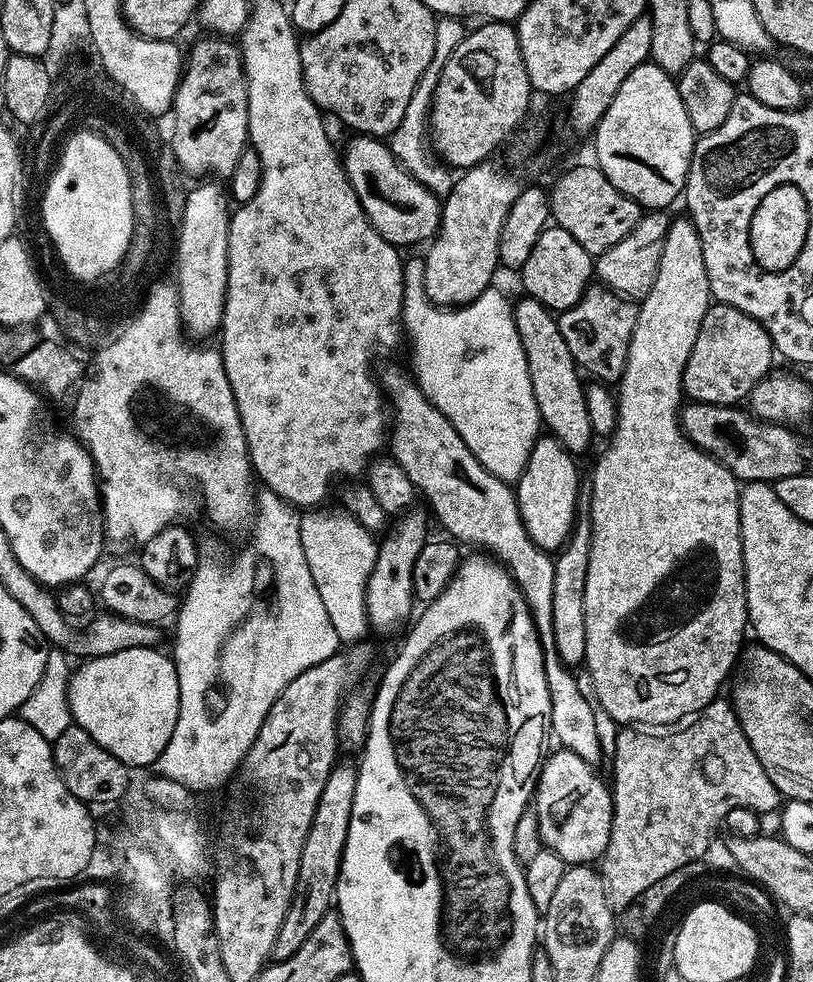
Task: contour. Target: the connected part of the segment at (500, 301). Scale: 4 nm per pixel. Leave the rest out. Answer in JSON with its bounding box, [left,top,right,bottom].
[402,255,542,480]

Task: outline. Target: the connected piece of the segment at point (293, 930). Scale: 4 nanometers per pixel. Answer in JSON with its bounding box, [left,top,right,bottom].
[272,762,357,961]

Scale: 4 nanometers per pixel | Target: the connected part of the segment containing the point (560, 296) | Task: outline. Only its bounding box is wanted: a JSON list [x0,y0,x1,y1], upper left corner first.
[518,226,594,314]

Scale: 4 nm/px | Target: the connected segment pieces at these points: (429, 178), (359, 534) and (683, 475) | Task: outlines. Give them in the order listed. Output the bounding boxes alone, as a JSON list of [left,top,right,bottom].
[[390,18,466,198],[300,514,379,644],[584,218,749,726]]

